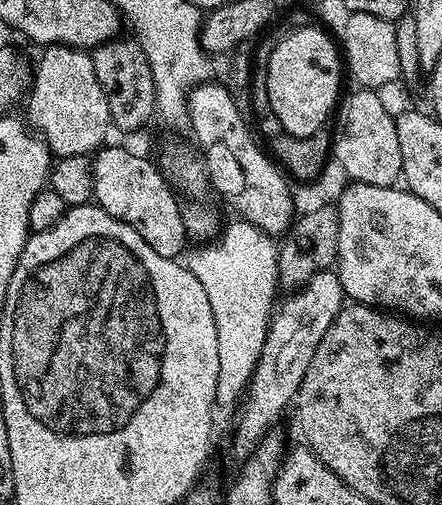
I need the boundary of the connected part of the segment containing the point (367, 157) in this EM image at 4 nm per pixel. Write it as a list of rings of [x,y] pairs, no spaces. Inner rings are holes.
[[[354,89],[350,96],[343,98],[337,112],[342,128],[332,143],[332,155],[342,166],[347,180],[381,187],[393,187],[402,178],[400,161],[400,140],[396,137],[395,116],[390,115],[386,103],[374,89]]]

